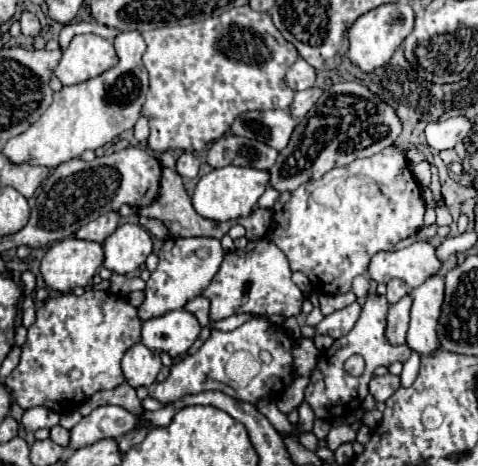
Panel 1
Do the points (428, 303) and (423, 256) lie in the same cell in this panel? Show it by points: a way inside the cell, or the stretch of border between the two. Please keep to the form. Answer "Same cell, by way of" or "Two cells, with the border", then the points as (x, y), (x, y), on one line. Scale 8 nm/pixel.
Two cells, with the border (411, 289), (416, 289), (419, 285), (425, 283), (426, 278), (433, 277), (434, 274), (438, 274)

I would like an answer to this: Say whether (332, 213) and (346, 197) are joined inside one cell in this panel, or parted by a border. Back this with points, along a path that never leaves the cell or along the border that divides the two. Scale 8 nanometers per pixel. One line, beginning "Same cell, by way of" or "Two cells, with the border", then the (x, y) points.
Same cell, by way of (338, 217)

